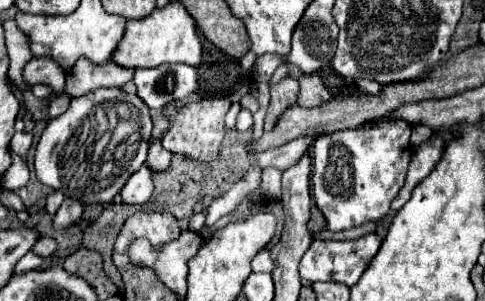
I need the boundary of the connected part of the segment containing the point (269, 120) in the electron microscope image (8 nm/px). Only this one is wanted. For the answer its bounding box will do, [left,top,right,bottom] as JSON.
[264,77,298,129]

